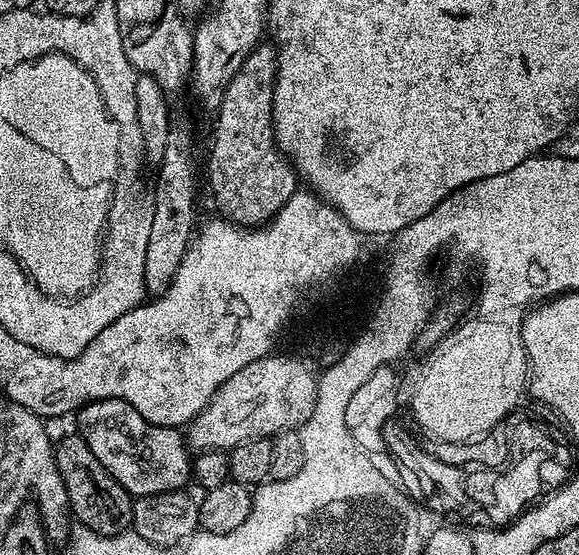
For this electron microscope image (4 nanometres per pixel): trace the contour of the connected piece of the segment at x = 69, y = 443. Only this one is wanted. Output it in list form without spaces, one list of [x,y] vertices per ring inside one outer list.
[[[79,433],[66,436],[61,443],[59,440],[54,454],[58,473],[66,485],[71,514],[75,518],[77,515],[80,518],[77,520],[83,526],[97,531],[99,535],[121,535],[131,528],[133,496],[129,495],[126,489],[122,489],[118,481],[114,481],[114,477],[102,465],[102,461],[98,461],[98,457],[90,453],[88,442]]]

